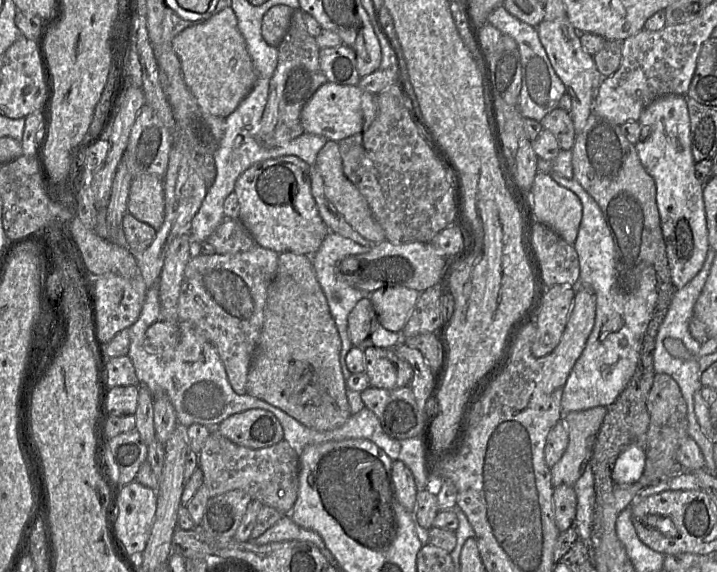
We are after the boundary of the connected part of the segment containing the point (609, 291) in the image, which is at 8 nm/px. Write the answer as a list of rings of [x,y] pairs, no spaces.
[[[538,159],[537,172],[549,174],[560,186],[573,192],[582,204],[582,219],[573,244],[580,265],[577,286],[589,286],[596,298],[593,329],[565,382],[561,396],[562,412],[567,414],[597,406],[609,407],[636,370],[642,340],[658,302],[656,271],[653,266],[647,266],[633,292],[619,290],[615,274],[614,242],[598,204],[574,178],[567,179],[554,172],[552,161]]]

